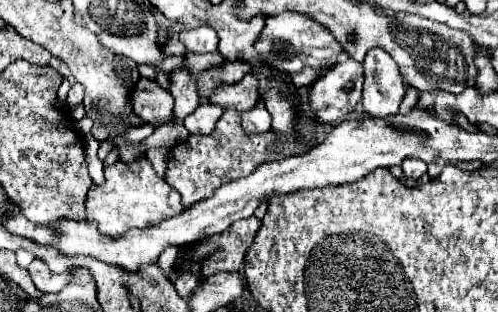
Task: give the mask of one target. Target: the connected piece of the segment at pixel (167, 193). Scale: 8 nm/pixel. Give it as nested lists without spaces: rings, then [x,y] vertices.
[[[139,158],[131,164],[115,162],[113,166],[105,166],[105,184],[89,190],[85,206],[87,220],[97,222],[101,234],[111,237],[119,237],[137,226],[141,228],[147,224],[159,224],[187,210],[179,198],[179,192],[169,186],[165,178],[155,174],[153,164],[147,158]]]

